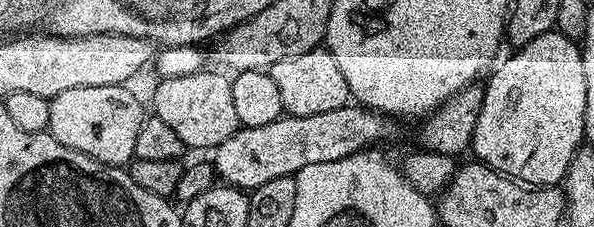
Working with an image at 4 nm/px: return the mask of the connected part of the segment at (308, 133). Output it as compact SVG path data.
M348 103L344 107L336 107L336 111L320 111L320 115L304 115L292 117L283 115L264 127L240 127L224 143L220 143L212 153L212 164L215 174L225 184L233 185L235 189L253 191L259 189L277 177L293 177L304 167L312 163L332 163L336 159L344 159L353 153L359 153L367 147L377 146L378 141L390 137L394 129L389 125L383 114L365 108L357 103Z

